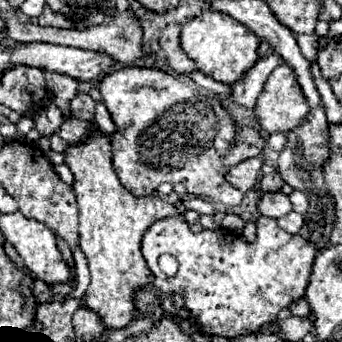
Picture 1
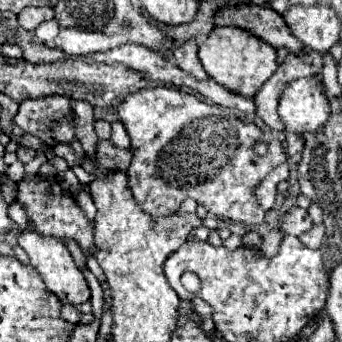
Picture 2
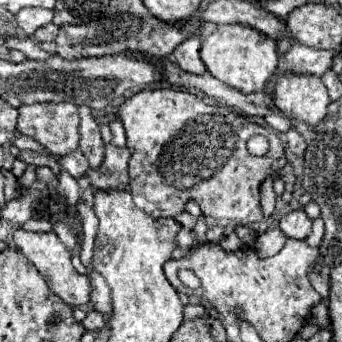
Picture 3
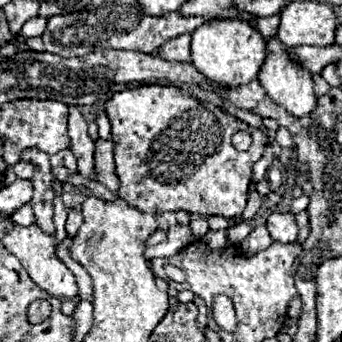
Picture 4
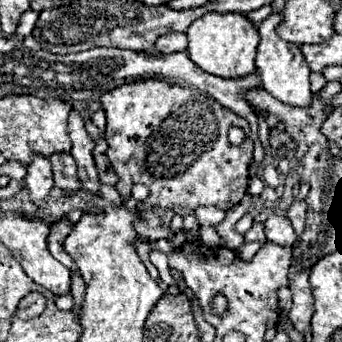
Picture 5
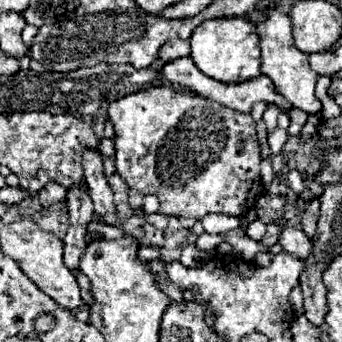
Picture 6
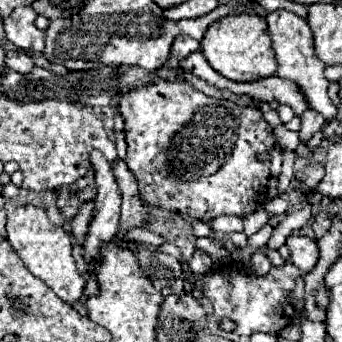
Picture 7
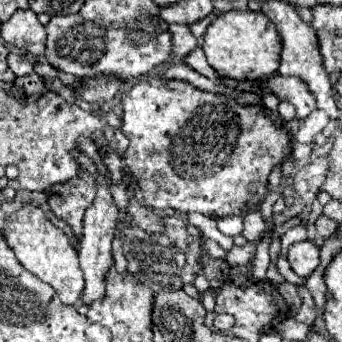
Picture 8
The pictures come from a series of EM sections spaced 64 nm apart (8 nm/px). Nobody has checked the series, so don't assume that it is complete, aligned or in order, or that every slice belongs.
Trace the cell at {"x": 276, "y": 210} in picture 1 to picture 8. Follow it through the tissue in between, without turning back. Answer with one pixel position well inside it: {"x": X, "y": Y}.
{"x": 304, "y": 257}

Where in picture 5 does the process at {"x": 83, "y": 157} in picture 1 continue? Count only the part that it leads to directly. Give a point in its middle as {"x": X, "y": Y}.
{"x": 120, "y": 295}

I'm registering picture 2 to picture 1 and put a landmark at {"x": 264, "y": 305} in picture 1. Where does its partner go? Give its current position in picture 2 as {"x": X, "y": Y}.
{"x": 287, "y": 321}

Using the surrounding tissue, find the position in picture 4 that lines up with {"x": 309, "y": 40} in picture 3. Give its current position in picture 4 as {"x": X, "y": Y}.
{"x": 297, "y": 38}

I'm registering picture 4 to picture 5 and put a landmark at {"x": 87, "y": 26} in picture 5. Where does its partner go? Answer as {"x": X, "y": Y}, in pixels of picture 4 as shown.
{"x": 91, "y": 31}

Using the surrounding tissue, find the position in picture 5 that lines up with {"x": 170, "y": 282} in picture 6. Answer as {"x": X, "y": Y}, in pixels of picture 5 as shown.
{"x": 155, "y": 271}

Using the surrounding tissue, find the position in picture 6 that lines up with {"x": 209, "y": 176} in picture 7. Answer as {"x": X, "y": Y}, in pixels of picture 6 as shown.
{"x": 200, "y": 177}

